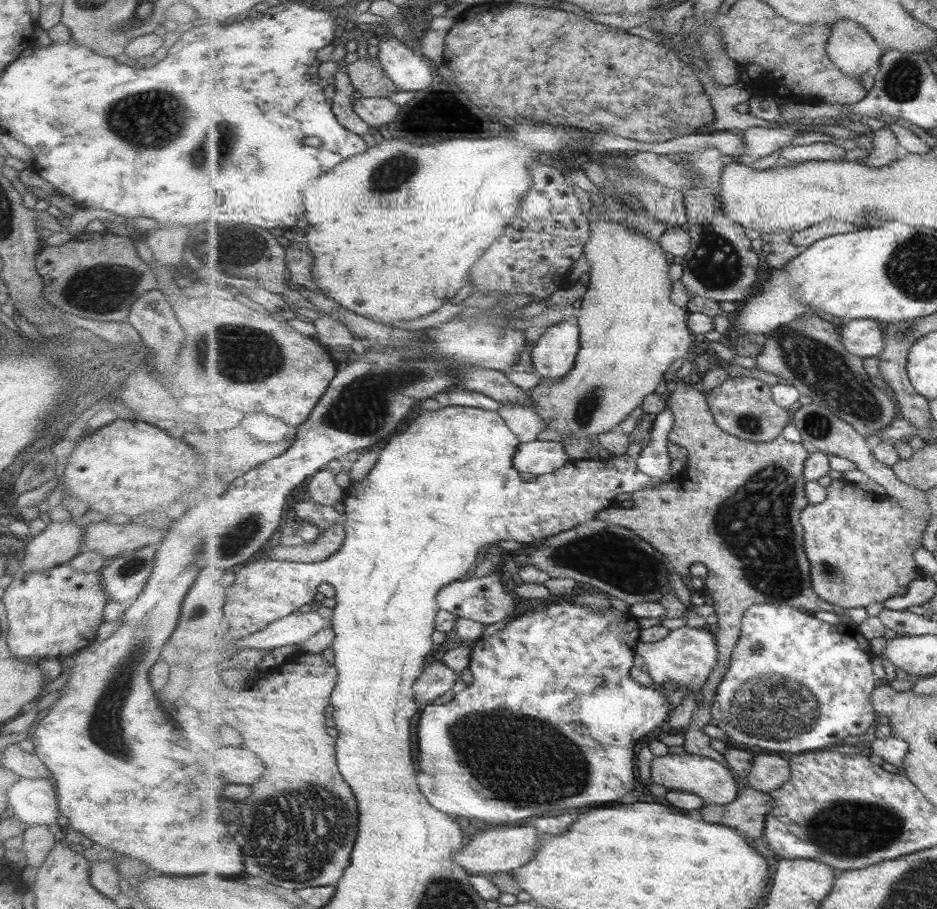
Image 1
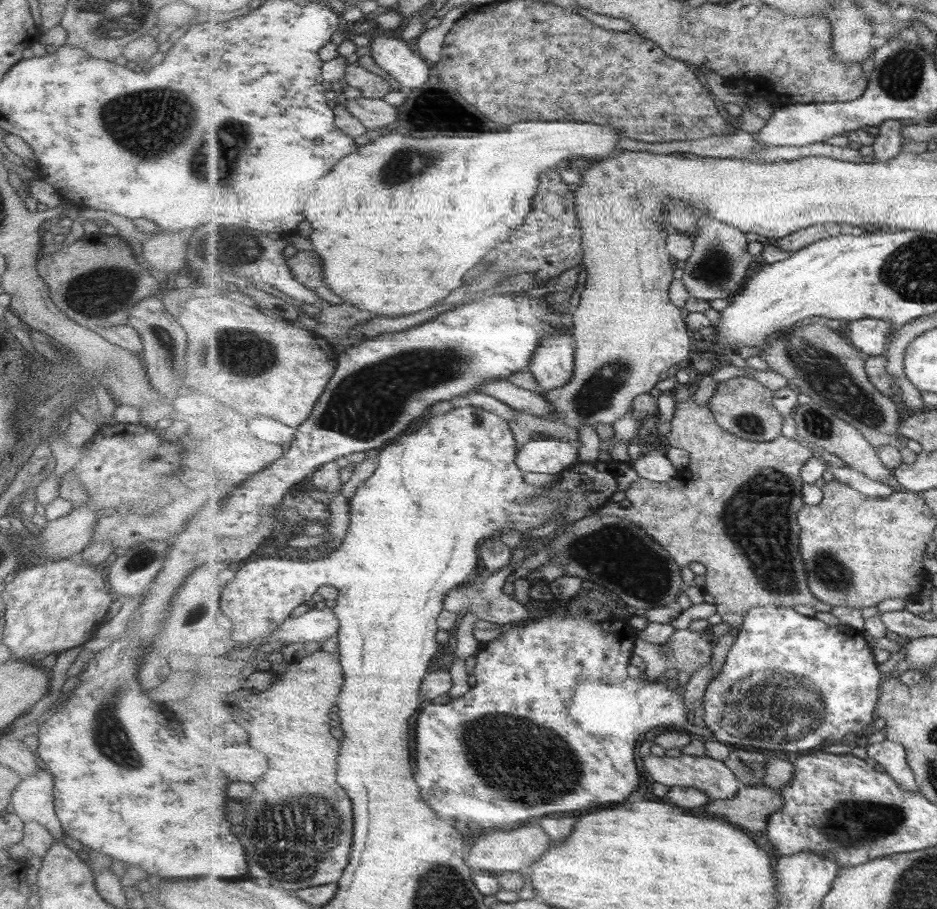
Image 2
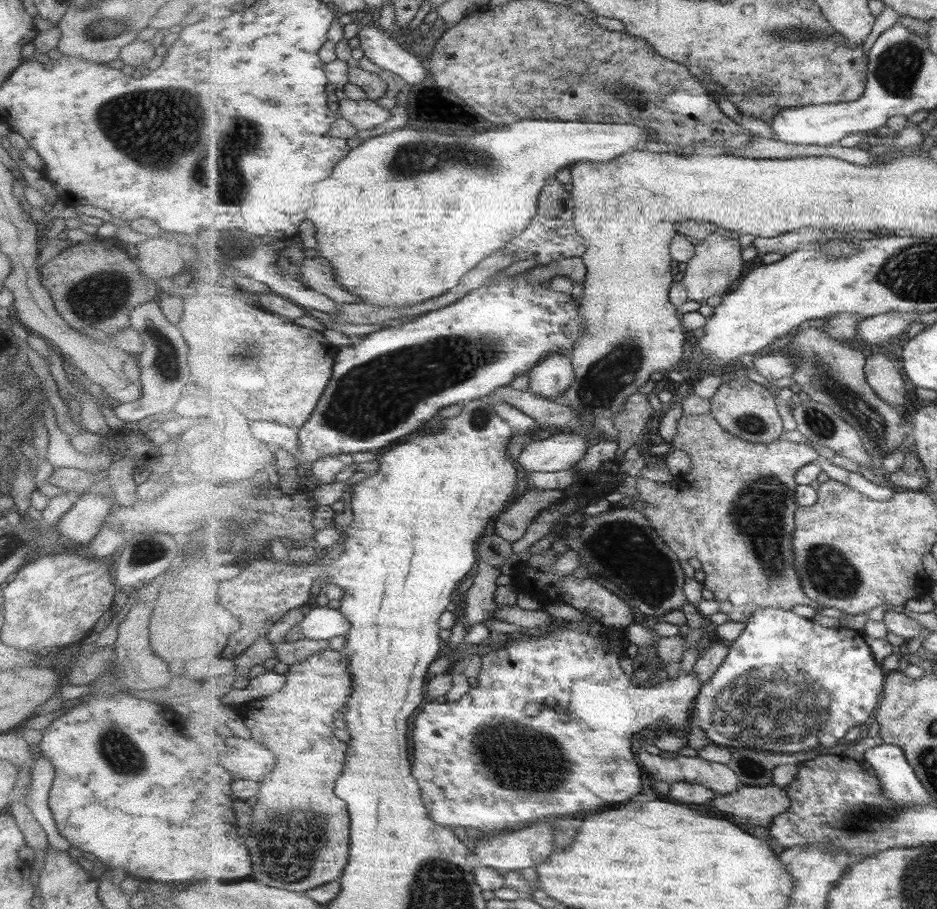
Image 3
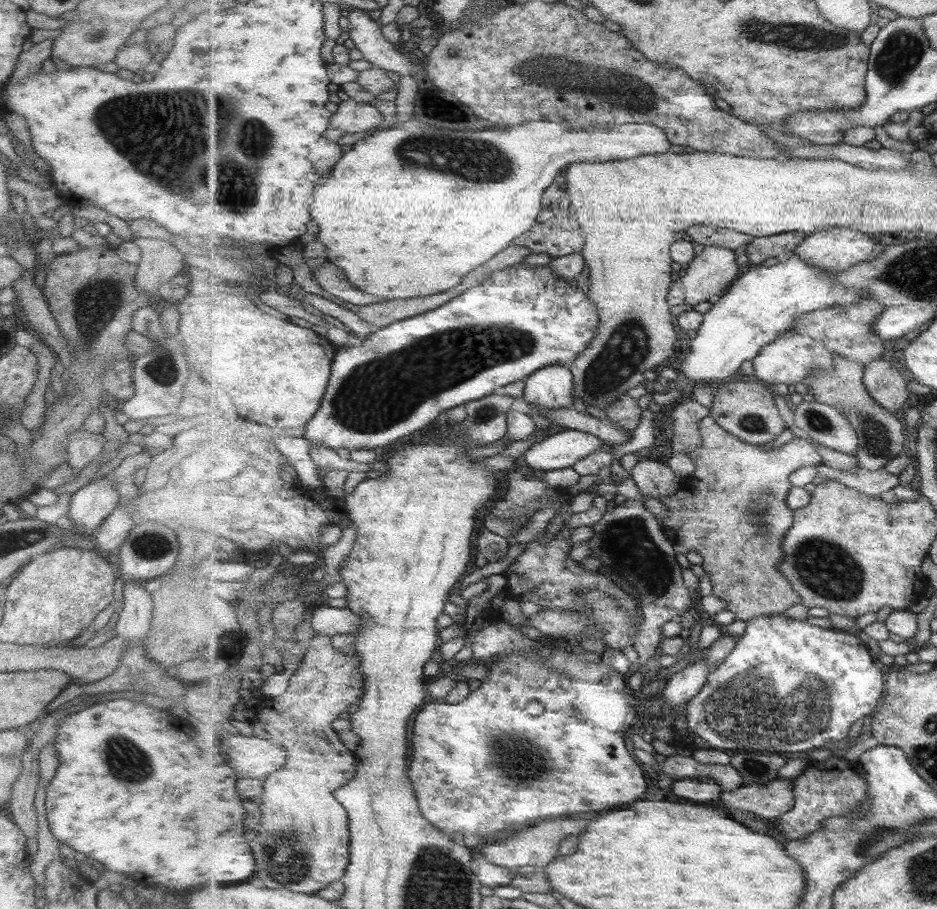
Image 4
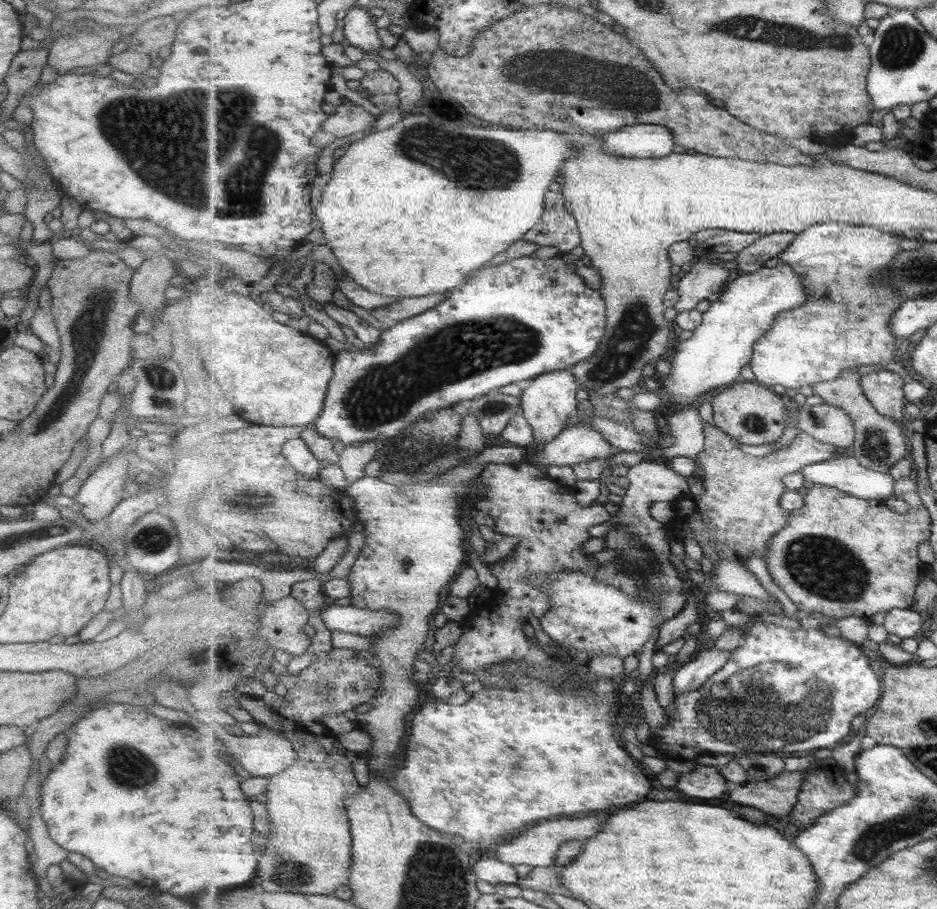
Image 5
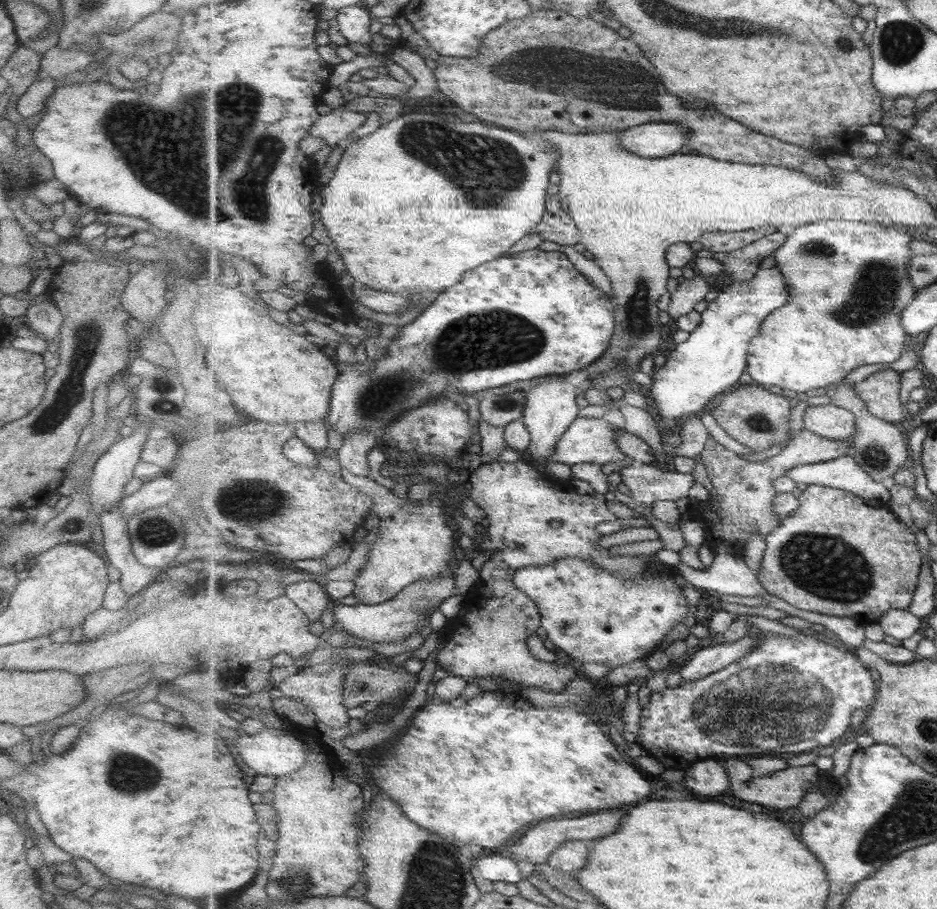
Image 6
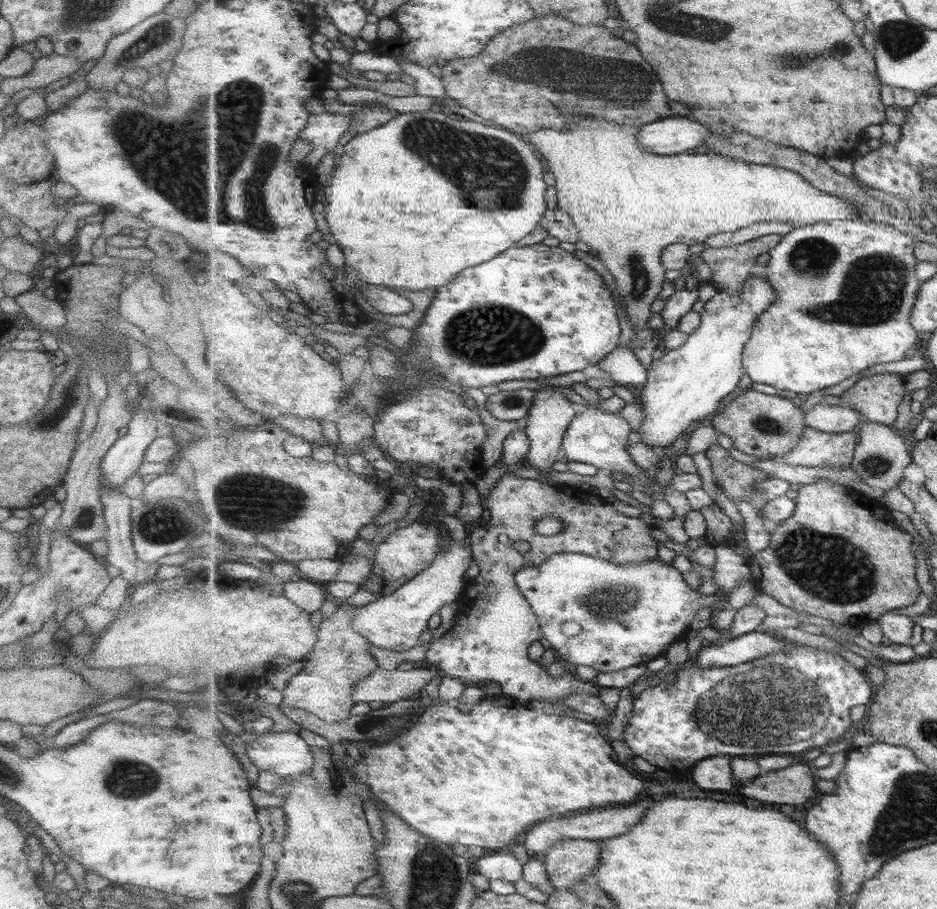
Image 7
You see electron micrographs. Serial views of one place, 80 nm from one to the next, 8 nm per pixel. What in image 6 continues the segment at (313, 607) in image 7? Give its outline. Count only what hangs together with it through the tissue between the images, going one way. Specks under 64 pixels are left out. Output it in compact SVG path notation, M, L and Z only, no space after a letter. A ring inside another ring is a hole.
M299 581L289 583L285 587L285 595L299 607L315 622L321 618L323 610L329 606L329 590L323 590L321 584L315 581Z

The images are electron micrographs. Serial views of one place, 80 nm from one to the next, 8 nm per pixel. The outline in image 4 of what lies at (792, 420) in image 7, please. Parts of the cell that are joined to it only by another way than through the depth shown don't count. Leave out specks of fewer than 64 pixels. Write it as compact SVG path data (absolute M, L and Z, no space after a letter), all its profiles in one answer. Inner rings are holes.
M754 378L720 383L714 388L713 395L710 416L729 434L751 444L764 445L777 440L785 432L785 422L777 410L775 396Z

